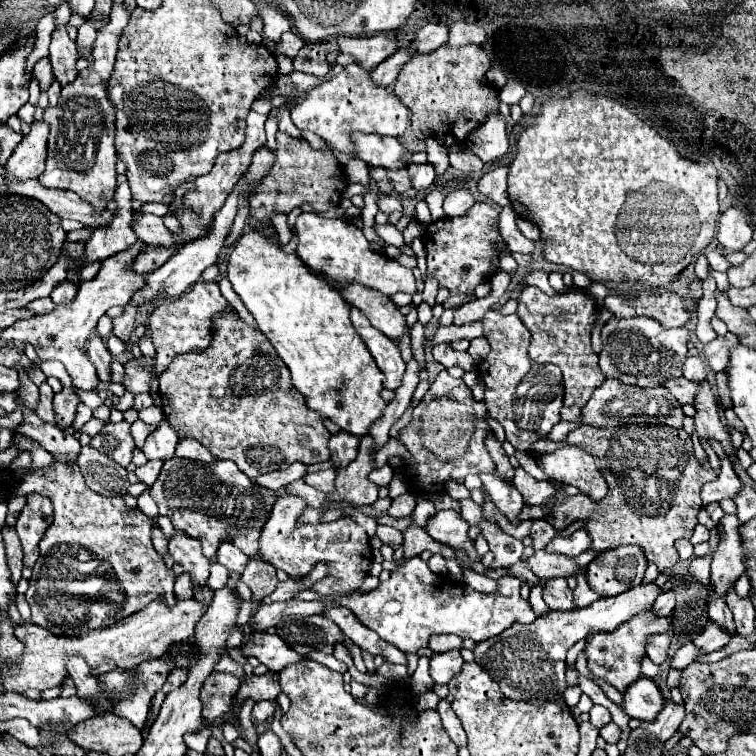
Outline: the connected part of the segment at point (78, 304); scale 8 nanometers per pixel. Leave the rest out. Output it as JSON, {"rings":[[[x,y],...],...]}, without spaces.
{"rings":[[[137,239],[137,243],[129,245],[129,249],[103,259],[101,269],[95,275],[95,279],[79,285],[77,297],[75,297],[73,305],[69,305],[69,309],[55,307],[53,313],[37,315],[37,317],[31,317],[31,319],[21,319],[15,325],[11,325],[9,329],[5,329],[1,333],[1,339],[3,341],[21,341],[21,343],[27,341],[27,343],[31,343],[35,347],[39,359],[61,361],[65,365],[65,369],[69,371],[69,375],[73,377],[73,383],[79,389],[95,389],[99,385],[99,377],[97,377],[95,365],[87,357],[85,341],[95,331],[99,317],[105,315],[107,309],[111,309],[115,305],[121,305],[121,307],[127,305],[129,299],[145,285],[149,273],[139,273],[139,271],[133,269],[139,253],[143,253],[145,247],[147,247],[147,243]]]}

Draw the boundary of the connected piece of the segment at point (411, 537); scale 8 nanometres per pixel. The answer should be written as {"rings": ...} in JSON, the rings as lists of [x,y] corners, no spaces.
{"rings":[[[411,523],[411,525],[403,531],[403,535],[405,535],[405,539],[403,539],[405,557],[411,557],[413,553],[421,553],[421,551],[429,549],[431,553],[441,553],[445,559],[455,559],[455,553],[453,553],[449,547],[433,541],[433,539],[431,539],[419,525],[415,525],[415,523]]]}

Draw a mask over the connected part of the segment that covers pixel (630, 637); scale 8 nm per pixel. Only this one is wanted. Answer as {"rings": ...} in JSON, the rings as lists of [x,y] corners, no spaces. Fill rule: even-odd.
{"rings":[[[653,609],[649,611],[641,611],[635,617],[631,617],[629,621],[621,623],[615,631],[601,631],[601,633],[593,633],[587,637],[587,645],[585,645],[585,655],[587,655],[587,669],[595,675],[601,677],[603,681],[607,681],[609,685],[613,685],[619,693],[625,693],[627,687],[637,681],[641,677],[641,661],[645,655],[645,645],[647,645],[647,637],[651,635],[659,635],[659,633],[671,633],[671,629],[679,629],[683,631],[683,621],[677,615],[669,615],[669,617],[657,617]]]}

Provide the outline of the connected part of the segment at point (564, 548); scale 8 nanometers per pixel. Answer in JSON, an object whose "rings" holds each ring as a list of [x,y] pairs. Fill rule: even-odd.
{"rings":[[[583,527],[583,529],[577,529],[569,537],[555,537],[555,539],[551,539],[551,543],[545,549],[547,551],[555,551],[555,553],[565,553],[569,557],[577,557],[589,547],[591,547],[591,535]]]}

